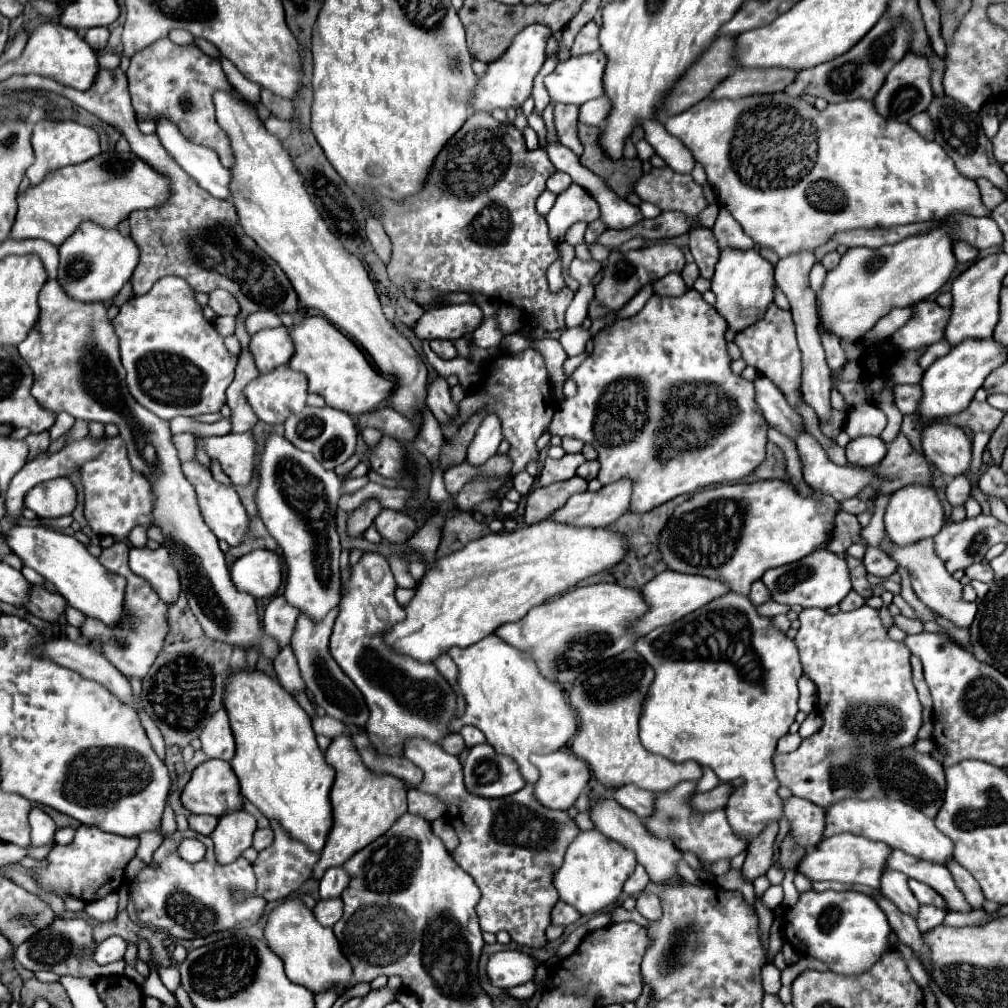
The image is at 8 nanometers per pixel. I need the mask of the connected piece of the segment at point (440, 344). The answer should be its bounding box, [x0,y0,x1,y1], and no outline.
[431,340,457,360]

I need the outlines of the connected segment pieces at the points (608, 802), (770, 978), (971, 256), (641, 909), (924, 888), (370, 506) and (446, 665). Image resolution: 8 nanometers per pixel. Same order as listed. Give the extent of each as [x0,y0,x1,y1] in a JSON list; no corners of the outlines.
[[589,798,683,884],[761,963,782,994],[953,242,977,262],[637,892,661,920],[909,880,945,908],[347,502,381,538],[433,654,457,690]]

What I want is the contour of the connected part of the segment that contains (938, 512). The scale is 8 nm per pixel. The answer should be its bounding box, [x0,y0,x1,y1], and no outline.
[885,486,943,546]

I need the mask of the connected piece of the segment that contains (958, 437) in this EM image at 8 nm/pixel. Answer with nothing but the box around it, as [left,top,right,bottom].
[921,422,971,476]

